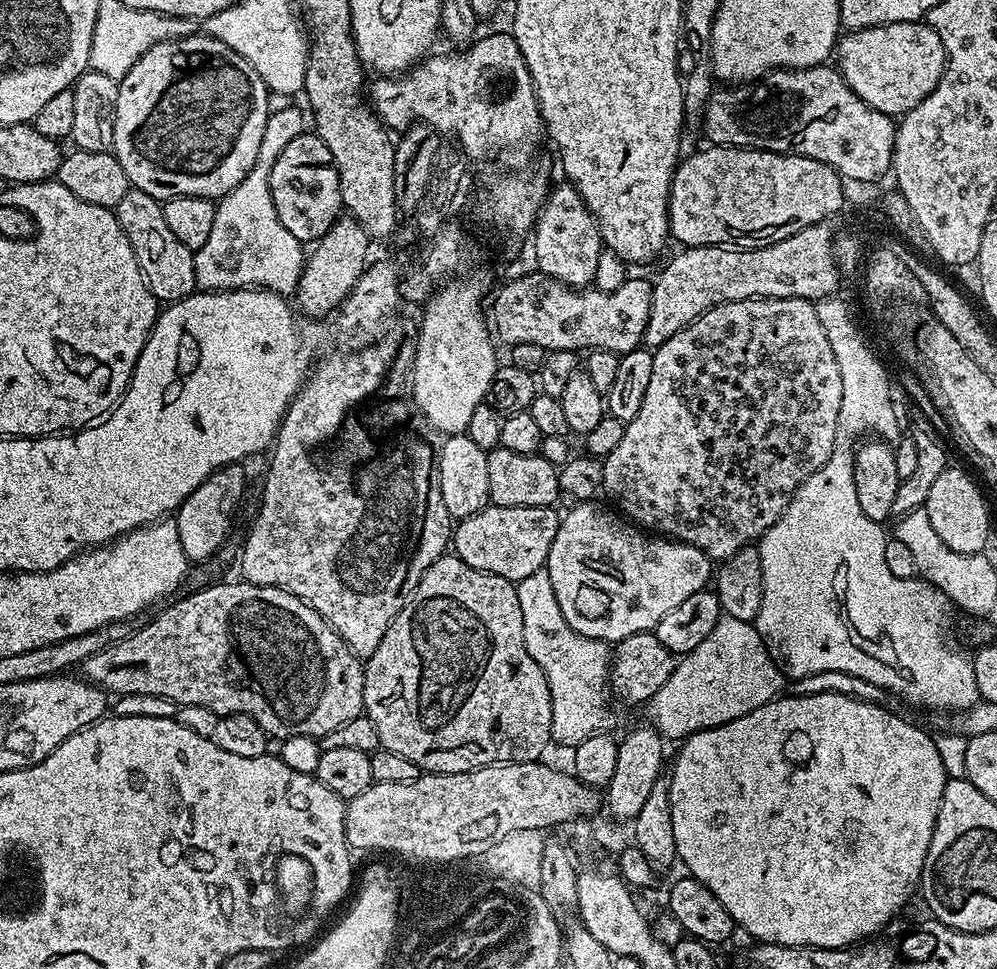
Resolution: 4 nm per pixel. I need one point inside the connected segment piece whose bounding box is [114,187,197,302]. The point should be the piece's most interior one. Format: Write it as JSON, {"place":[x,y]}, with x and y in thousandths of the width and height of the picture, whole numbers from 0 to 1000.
{"place":[169,276]}

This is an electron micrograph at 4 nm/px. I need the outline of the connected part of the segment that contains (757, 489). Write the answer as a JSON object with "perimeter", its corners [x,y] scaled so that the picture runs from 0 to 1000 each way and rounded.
{"perimeter":[[[768,305],[728,312],[708,320],[689,338],[680,341],[680,345],[673,347],[663,359],[657,360],[654,373],[656,382],[652,385],[648,409],[644,411],[644,419],[640,419],[640,427],[627,437],[624,456],[620,456],[620,460],[605,472],[605,511],[610,511],[618,519],[616,524],[619,529],[625,530],[643,546],[703,566],[715,580],[731,578],[740,568],[761,558],[766,549],[784,535],[794,516],[794,509],[804,502],[808,492],[824,482],[828,473],[832,473],[839,459],[841,423],[845,419],[845,385],[841,382],[837,361],[832,361],[832,352],[828,350],[828,341],[824,341],[824,332],[820,332],[815,311],[800,308],[781,310]]]}

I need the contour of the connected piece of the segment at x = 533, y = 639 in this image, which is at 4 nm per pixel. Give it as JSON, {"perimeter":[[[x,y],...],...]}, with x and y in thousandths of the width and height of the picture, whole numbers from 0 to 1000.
{"perimeter":[[[549,585],[524,596],[518,603],[520,625],[524,625],[524,646],[528,671],[540,683],[552,708],[554,744],[552,753],[560,769],[583,768],[588,762],[599,759],[610,743],[612,723],[612,669],[607,662],[580,654],[568,642],[556,613]]]}

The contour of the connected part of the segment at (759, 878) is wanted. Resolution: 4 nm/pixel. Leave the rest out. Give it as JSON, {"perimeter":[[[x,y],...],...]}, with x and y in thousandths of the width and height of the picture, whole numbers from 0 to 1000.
{"perimeter":[[[828,714],[812,716],[811,718],[786,716],[779,721],[768,724],[764,729],[760,729],[760,733],[752,733],[752,737],[748,737],[736,745],[728,745],[719,751],[709,751],[703,755],[692,757],[686,761],[684,767],[681,769],[681,772],[683,771],[682,777],[679,778],[678,785],[674,788],[674,805],[671,804],[669,806],[676,873],[678,874],[681,891],[684,890],[690,895],[689,903],[693,907],[704,910],[713,918],[716,927],[720,927],[720,931],[724,931],[724,935],[728,935],[735,955],[742,957],[743,954],[755,966],[753,968],[755,971],[768,974],[783,974],[784,976],[824,976],[825,978],[859,976],[864,972],[870,971],[872,968],[878,967],[875,966],[878,962],[885,961],[906,939],[907,932],[914,927],[915,921],[917,925],[917,922],[920,920],[923,911],[923,903],[925,902],[925,894],[929,890],[929,877],[933,877],[933,865],[937,861],[937,848],[941,844],[941,836],[947,822],[949,802],[947,800],[947,792],[945,791],[945,782],[941,782],[938,763],[934,759],[931,761],[921,748],[914,747],[913,744],[906,743],[903,739],[898,739],[893,732],[887,730],[886,725],[875,725],[843,715]]]}

